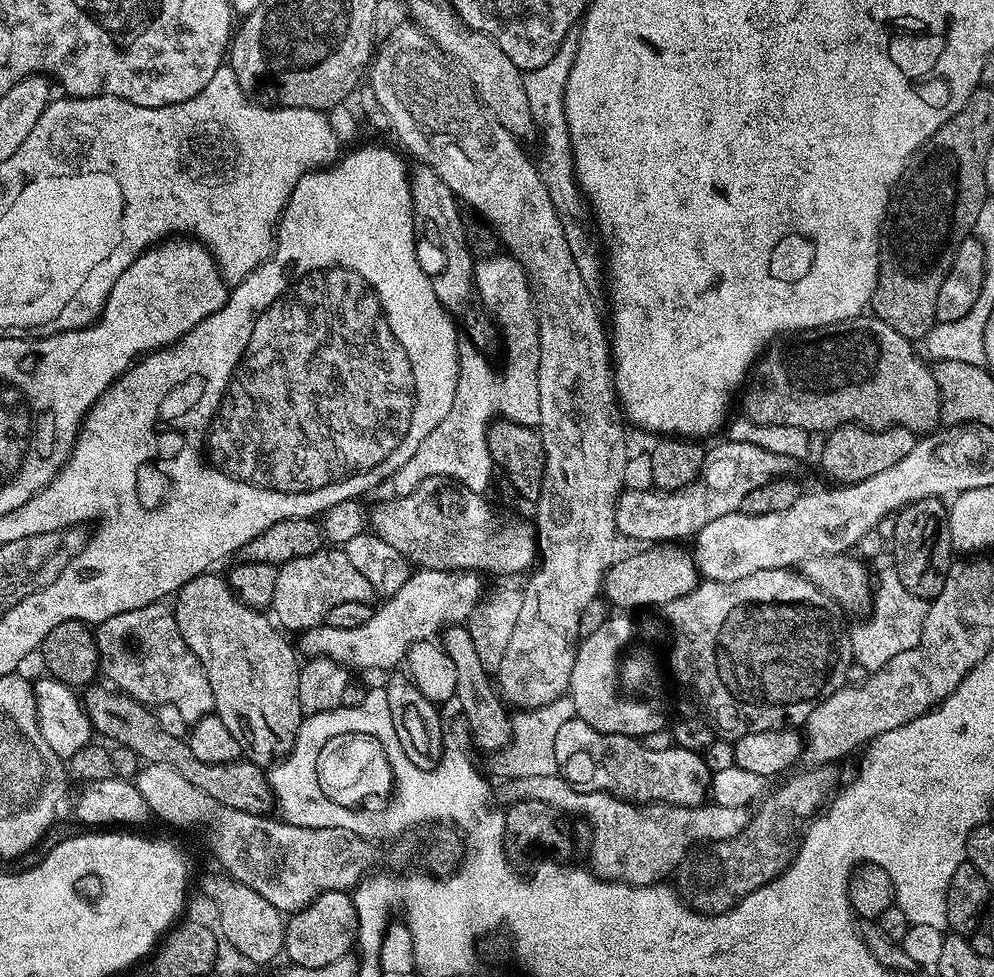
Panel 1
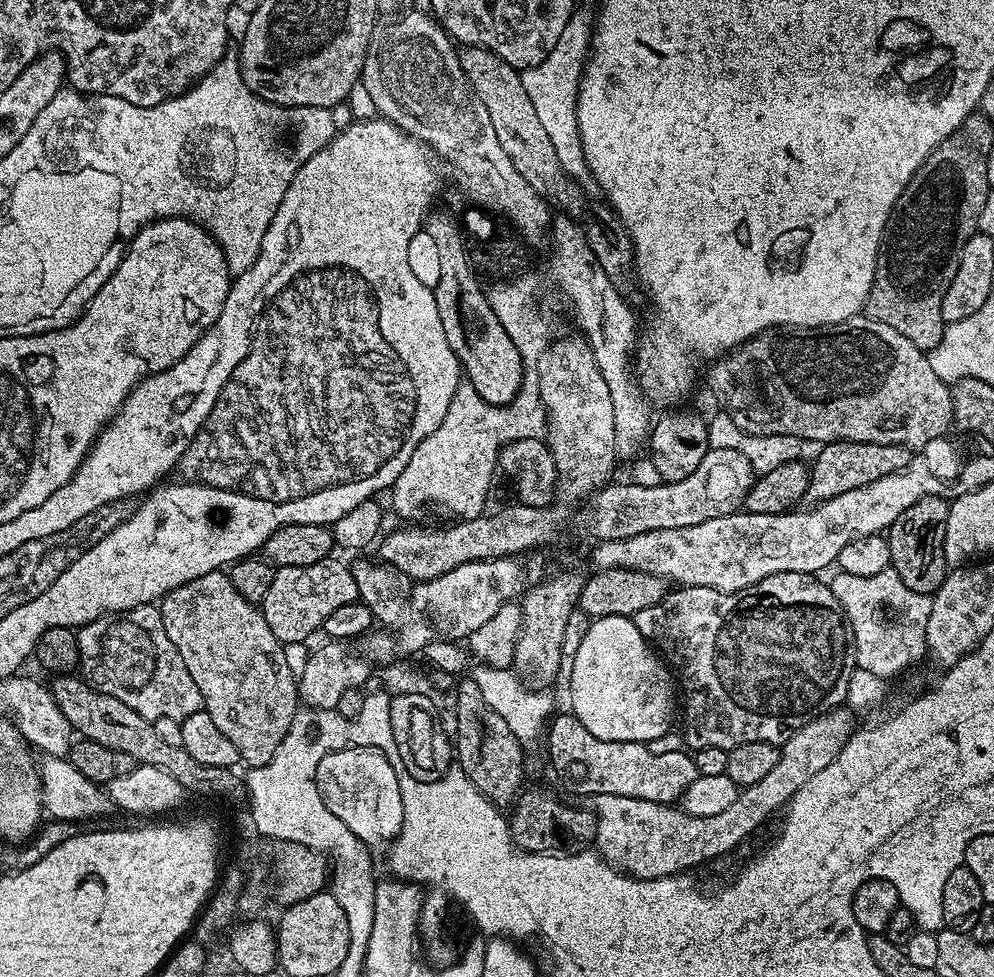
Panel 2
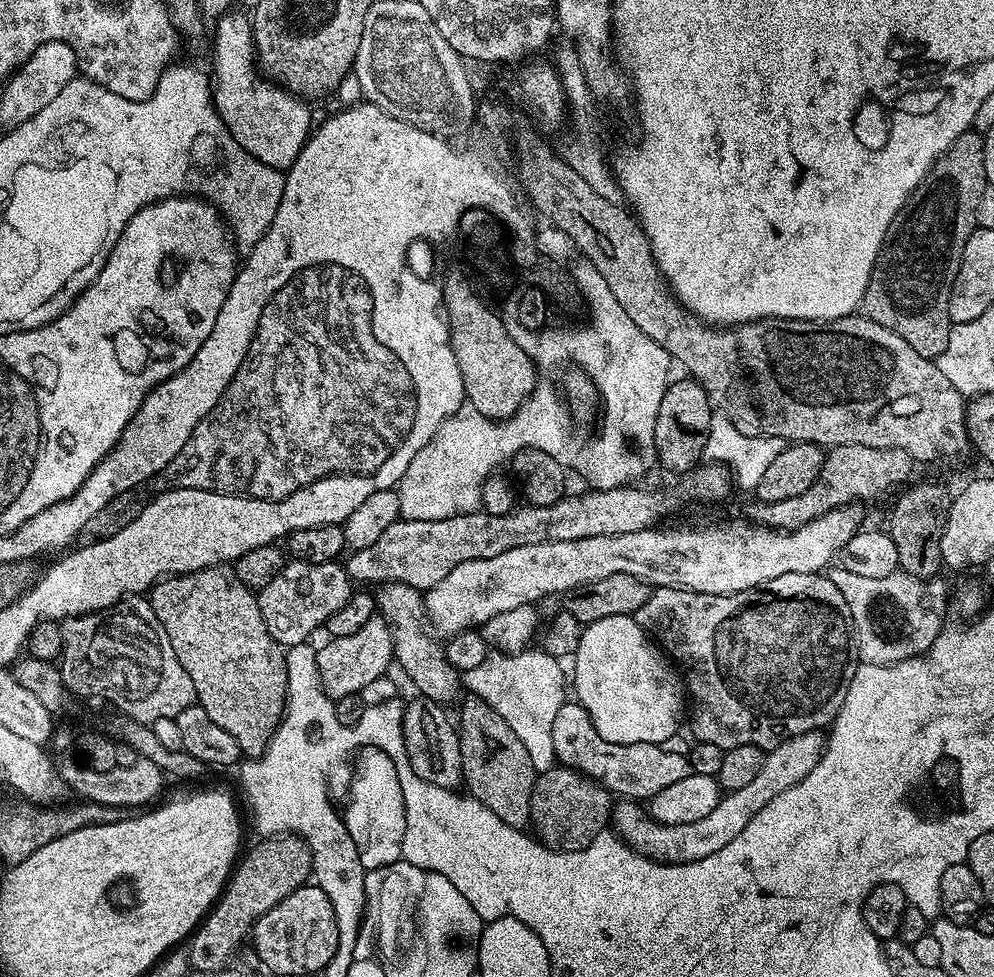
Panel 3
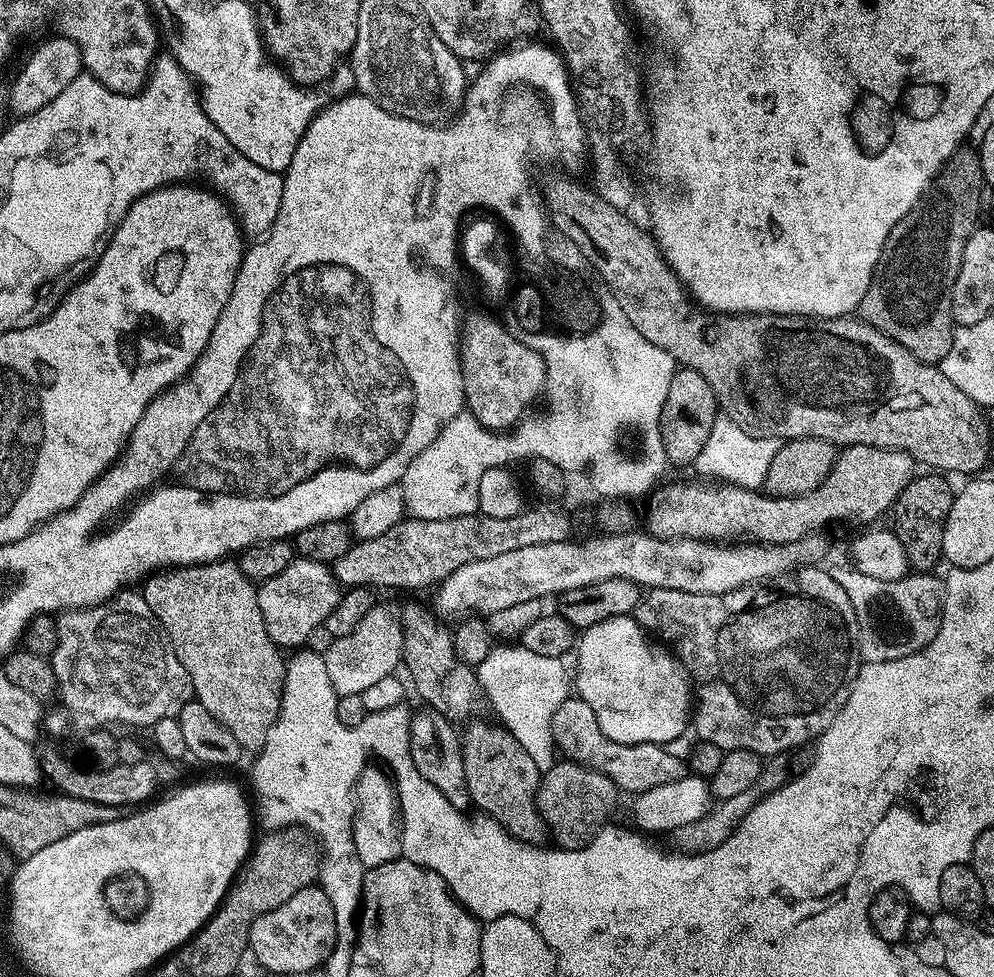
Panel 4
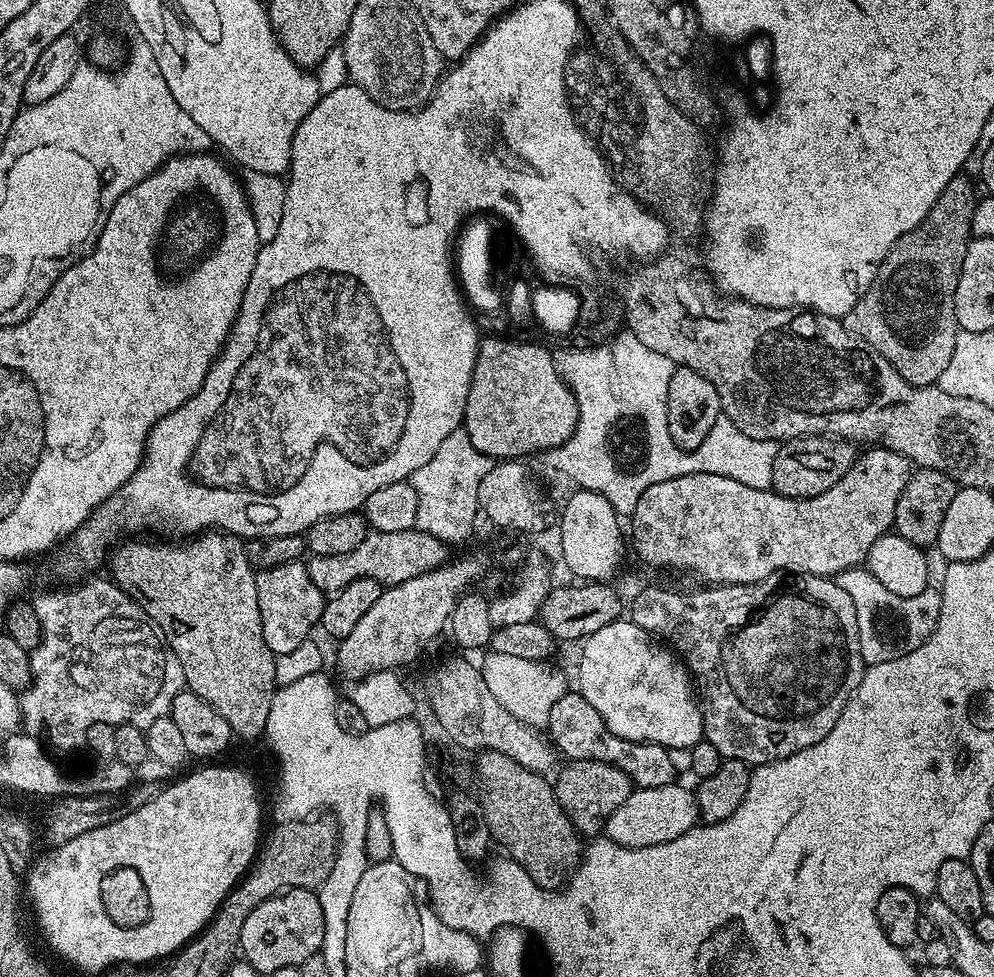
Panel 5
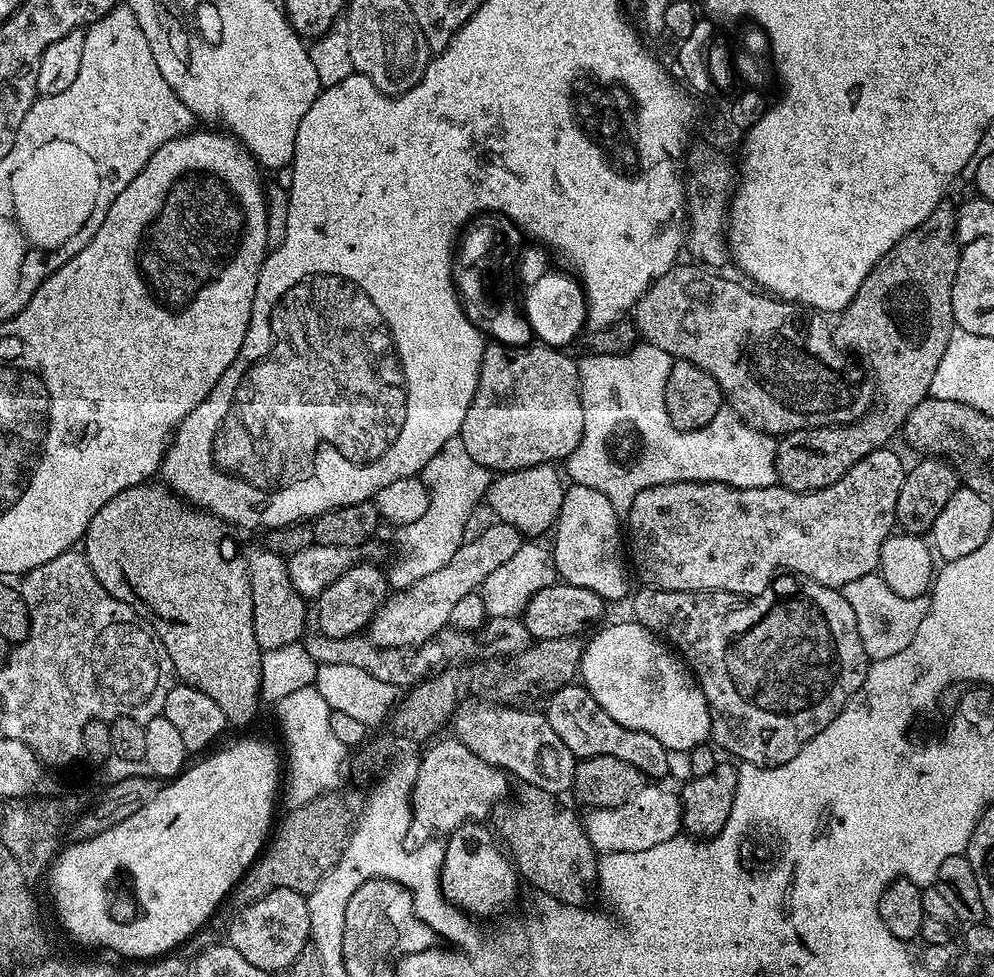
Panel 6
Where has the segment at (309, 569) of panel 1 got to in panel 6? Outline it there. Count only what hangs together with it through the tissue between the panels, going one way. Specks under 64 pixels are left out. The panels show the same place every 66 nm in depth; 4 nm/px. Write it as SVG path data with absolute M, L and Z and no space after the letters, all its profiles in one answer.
M257 546L252 553L247 553L248 577L250 590L254 598L254 638L265 652L290 646L305 635L304 623L309 623L310 608L305 597L298 595L288 580L288 566L285 557L274 554L269 548Z

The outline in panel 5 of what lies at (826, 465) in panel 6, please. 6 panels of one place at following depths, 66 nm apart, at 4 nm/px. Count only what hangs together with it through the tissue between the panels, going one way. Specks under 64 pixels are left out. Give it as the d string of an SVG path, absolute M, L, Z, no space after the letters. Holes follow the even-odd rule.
M964 174L949 182L924 221L890 246L874 282L843 317L846 327L900 369L902 378L917 388L935 385L954 354L958 331L954 294L968 241L973 239L972 214L978 199L977 185L971 182ZM799 436L783 441L774 454L774 474L771 491L786 498L814 498L826 494L846 470L856 460L858 448L851 440L842 440L834 436Z

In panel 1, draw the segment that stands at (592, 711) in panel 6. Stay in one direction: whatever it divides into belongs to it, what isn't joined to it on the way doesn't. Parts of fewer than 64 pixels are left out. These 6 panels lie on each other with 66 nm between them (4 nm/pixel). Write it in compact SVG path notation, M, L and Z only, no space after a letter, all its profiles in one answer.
M574 718L565 722L554 738L554 754L559 775L579 792L605 792L620 800L630 800L637 804L681 804L694 808L705 803L710 792L710 773L703 755L694 748L673 746L666 750L650 750L635 736L610 734L594 730L585 720Z

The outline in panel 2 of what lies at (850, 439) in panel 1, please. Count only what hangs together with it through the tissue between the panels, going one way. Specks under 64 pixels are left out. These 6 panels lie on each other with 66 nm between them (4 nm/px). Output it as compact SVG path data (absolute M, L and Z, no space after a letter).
M835 440L833 444L825 444L819 449L816 461L811 461L808 478L807 499L812 502L829 500L838 494L846 494L846 490L865 488L870 482L878 482L878 478L886 478L886 474L894 474L904 469L912 461L913 449L902 444L871 444L870 442L846 442Z

